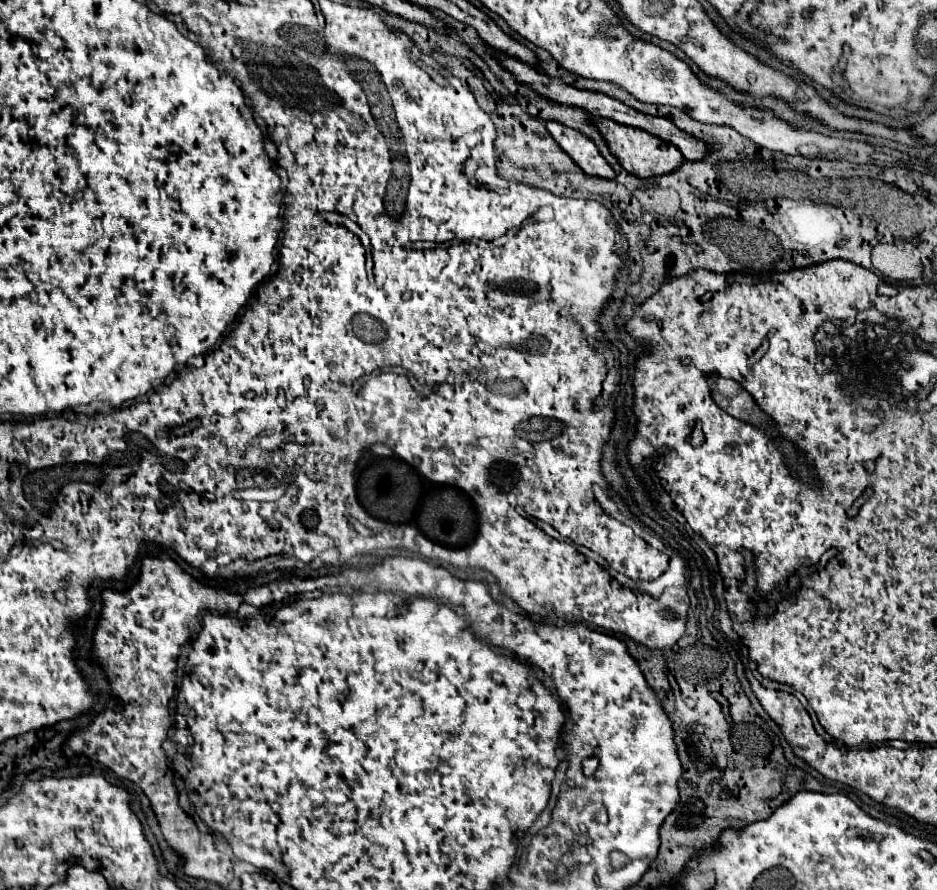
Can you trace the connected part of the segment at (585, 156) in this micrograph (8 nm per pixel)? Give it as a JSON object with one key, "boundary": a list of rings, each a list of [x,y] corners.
{"boundary":[[[545,123],[545,127],[549,135],[555,139],[555,143],[575,161],[575,165],[581,167],[585,175],[601,177],[601,179],[615,179],[613,169],[599,155],[591,139],[585,139],[579,131],[569,131],[569,127],[561,127],[561,123]]]}

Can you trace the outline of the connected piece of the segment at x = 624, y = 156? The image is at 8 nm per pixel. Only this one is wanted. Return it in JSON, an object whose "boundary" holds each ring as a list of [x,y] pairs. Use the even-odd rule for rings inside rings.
{"boundary":[[[593,117],[589,119],[601,133],[601,137],[605,139],[611,155],[615,155],[621,163],[621,167],[641,179],[647,177],[657,177],[657,175],[665,175],[671,173],[673,169],[677,169],[683,163],[683,155],[677,151],[677,147],[673,147],[671,143],[665,143],[663,139],[657,139],[655,135],[649,135],[647,131],[641,131],[637,127],[623,127],[611,119],[603,119],[603,117]]]}

